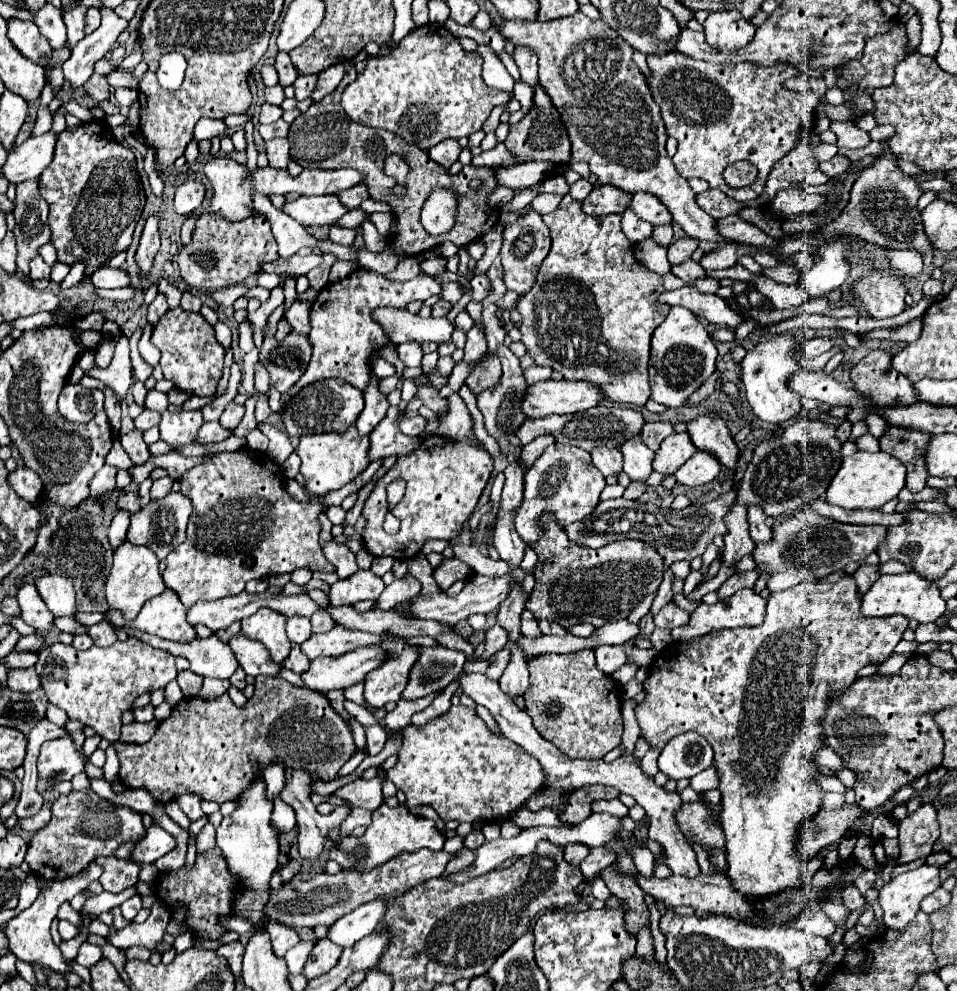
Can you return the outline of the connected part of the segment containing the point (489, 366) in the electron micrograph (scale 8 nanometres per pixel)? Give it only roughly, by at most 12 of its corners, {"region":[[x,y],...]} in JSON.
{"region":[[488,356],[476,366],[464,384],[480,394],[502,376],[502,364]]}

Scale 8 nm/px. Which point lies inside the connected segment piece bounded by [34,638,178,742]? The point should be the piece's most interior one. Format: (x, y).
(96, 686)

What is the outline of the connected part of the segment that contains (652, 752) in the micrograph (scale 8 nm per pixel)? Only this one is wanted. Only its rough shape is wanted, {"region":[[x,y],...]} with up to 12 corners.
{"region":[[651,747],[641,762],[643,772],[652,778],[659,771],[659,749]]}

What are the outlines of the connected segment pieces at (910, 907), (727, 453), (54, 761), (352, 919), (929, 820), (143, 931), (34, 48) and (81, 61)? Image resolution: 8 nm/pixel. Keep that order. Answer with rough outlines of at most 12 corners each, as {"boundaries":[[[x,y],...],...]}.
{"boundaries":[[[920,866],[880,890],[884,924],[902,930],[940,886]],[[710,412],[688,424],[698,450],[738,468],[738,448],[720,418]],[[70,736],[42,744],[40,778],[72,780],[84,760]],[[388,898],[362,904],[328,928],[342,948],[374,932]],[[922,804],[900,822],[900,864],[926,858],[940,836]],[[154,902],[144,924],[130,922],[110,932],[106,942],[116,948],[144,946],[156,952],[170,914]],[[8,20],[8,38],[22,56],[44,66],[48,40],[30,20]],[[100,8],[102,24],[72,48],[64,76],[80,88],[126,30],[128,20]]]}

